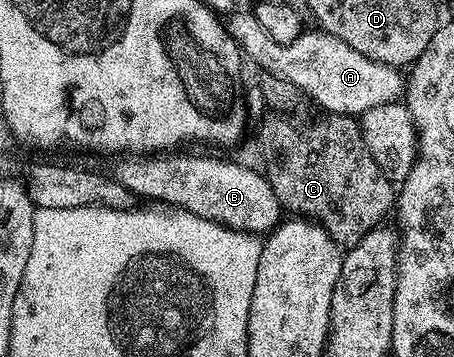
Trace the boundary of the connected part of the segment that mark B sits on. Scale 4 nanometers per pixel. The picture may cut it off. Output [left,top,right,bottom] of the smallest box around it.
[108,153,284,233]

